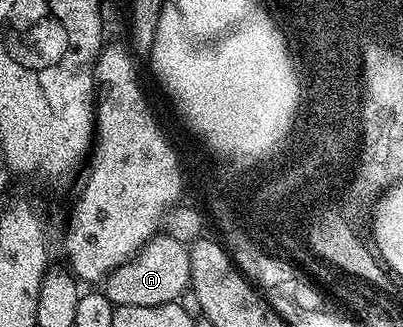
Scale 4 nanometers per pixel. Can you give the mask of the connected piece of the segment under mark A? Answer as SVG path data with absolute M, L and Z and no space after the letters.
M157 235L147 241L129 261L108 274L102 291L115 306L158 307L179 302L180 296L192 284L188 251L189 246L185 242L167 235Z

